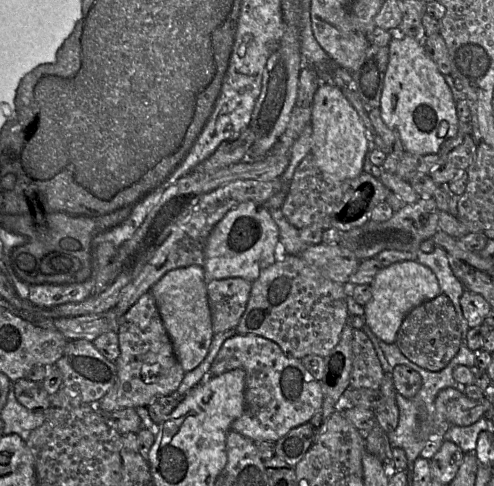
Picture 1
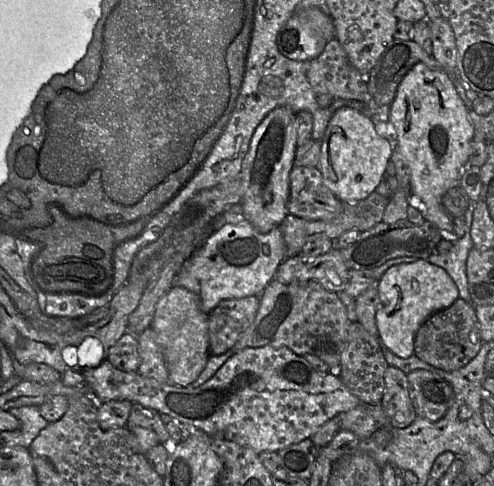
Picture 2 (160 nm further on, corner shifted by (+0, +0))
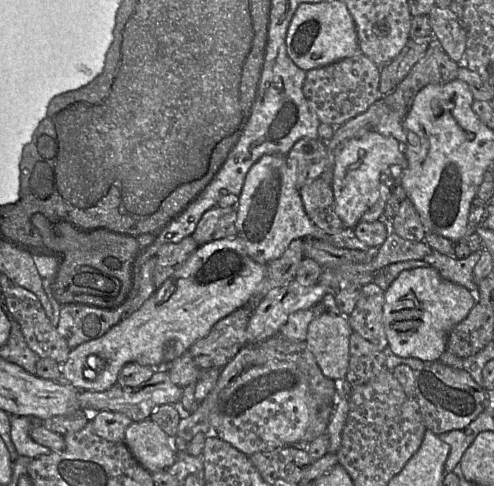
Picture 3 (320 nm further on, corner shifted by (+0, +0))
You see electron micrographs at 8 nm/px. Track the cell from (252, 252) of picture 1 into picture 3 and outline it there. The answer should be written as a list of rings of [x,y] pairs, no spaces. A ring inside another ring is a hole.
[[[238,237],[214,240],[199,246],[181,268],[168,278],[137,311],[112,326],[104,335],[72,349],[67,360],[61,365],[63,381],[78,390],[105,391],[118,383],[119,373],[127,363],[136,362],[153,367],[155,370],[165,369],[164,349],[167,343],[178,342],[183,346],[184,352],[189,351],[192,345],[205,337],[219,320],[249,304],[263,282],[265,272],[266,266],[253,261],[246,254]]]

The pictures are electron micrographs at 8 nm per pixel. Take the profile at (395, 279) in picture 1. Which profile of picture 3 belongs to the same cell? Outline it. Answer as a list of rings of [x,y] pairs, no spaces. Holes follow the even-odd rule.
[[[433,267],[404,270],[384,291],[383,323],[388,346],[402,358],[437,361],[446,352],[449,332],[477,303],[468,289],[447,280]]]

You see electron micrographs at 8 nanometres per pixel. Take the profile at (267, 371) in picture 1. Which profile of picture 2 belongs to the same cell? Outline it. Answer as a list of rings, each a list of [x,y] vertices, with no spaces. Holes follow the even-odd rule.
[[[270,345],[245,348],[234,353],[207,382],[197,388],[182,387],[172,383],[161,384],[142,376],[139,372],[127,372],[115,368],[107,359],[96,367],[82,369],[85,387],[98,403],[128,400],[140,403],[169,415],[183,423],[194,426],[211,438],[224,438],[242,446],[250,447],[258,454],[280,451],[294,443],[311,438],[327,421],[347,412],[361,402],[346,387],[340,376],[315,371],[303,356],[287,347]]]

